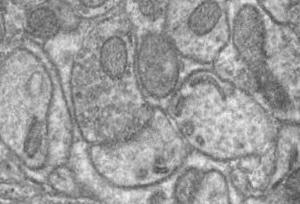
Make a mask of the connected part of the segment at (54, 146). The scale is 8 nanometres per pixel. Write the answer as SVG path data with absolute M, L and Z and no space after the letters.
M27 37L22 48L25 48L29 52L33 53L44 65L45 69L50 75L53 84L53 95L47 117L48 156L46 164L40 169L33 169L19 161L19 166L22 169L24 175L30 181L34 181L38 185L48 186L47 181L51 172L58 167L66 165L68 162L72 144L76 139L74 136L75 121L64 97L64 92L60 84L58 71L55 68L54 64L51 62L46 52L43 50L42 46L37 41Z

